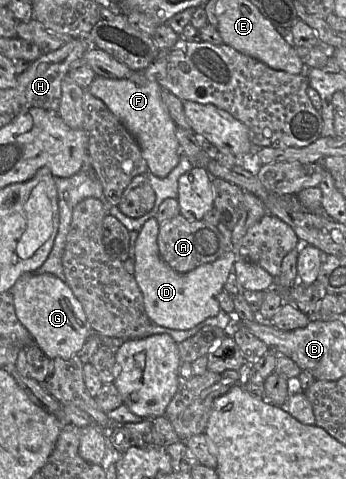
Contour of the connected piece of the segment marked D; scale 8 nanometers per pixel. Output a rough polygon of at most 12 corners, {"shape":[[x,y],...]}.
{"shape":[[156,218],[135,242],[133,276],[152,323],[189,330],[221,310],[238,259],[187,273],[160,256]]}

